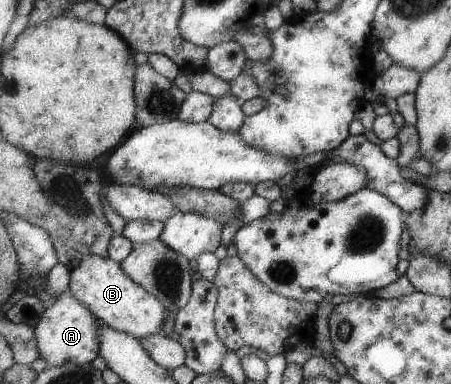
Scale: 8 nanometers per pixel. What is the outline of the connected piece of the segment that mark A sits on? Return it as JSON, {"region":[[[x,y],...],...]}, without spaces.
{"region":[[[68,288],[43,313],[41,322],[35,327],[41,357],[48,363],[48,366],[92,363],[96,357],[100,356],[99,331],[102,326],[106,324]]]}

